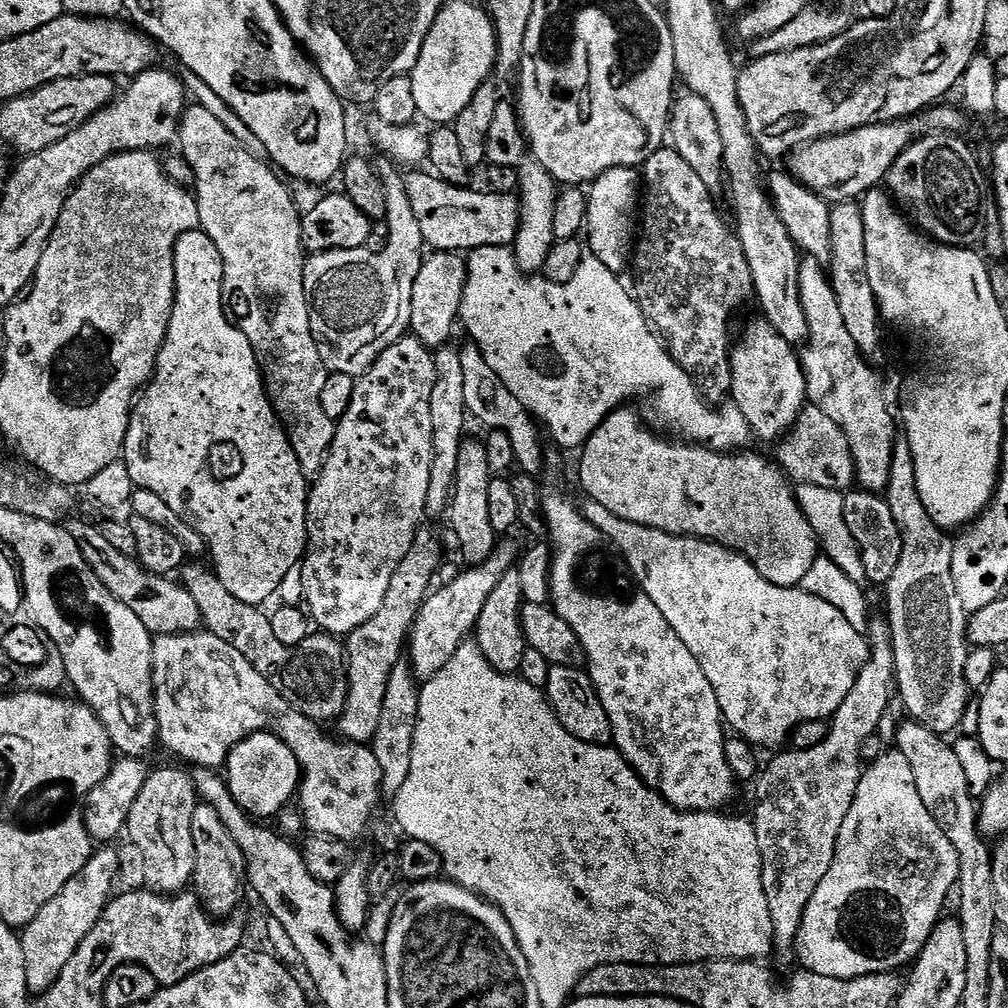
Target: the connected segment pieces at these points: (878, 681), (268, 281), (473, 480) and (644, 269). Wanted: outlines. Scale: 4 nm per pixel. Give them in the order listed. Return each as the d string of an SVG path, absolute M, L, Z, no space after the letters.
M873 619L866 639L868 661L854 682L854 690L846 694L842 706L831 717L828 737L818 746L781 751L776 754L781 756L774 757L758 776L754 823L762 854L762 890L766 890L770 906L774 952L784 964L794 960L806 906L836 857L838 834L860 785L860 743L879 730L898 692L892 631L887 619Z
M197 106L185 111L180 119L179 144L184 161L196 175L194 195L200 215L200 228L212 239L214 246L218 246L218 254L222 254L224 299L230 302L231 315L239 321L238 326L254 347L260 373L264 375L268 400L280 419L280 425L284 427L290 446L298 458L298 466L302 466L305 476L315 478L328 461L337 421L328 417L326 410L322 410L322 386L326 386L329 371L322 362L311 330L311 305L304 282L306 253L300 229L301 209L296 209L287 186L283 184L285 181L265 161L252 158L241 142L209 111Z
M472 438L465 439L458 454L456 487L452 489L450 517L452 516L452 532L456 535L456 540L460 543L460 552L468 559L469 565L486 562L486 558L490 558L498 543L498 533L490 524L490 509L486 498L493 478L494 473L490 470L484 444Z
M665 146L659 148L654 154L650 154L650 158L642 165L642 184L646 191L642 196L642 235L638 240L638 255L634 260L634 268L636 264L636 288L634 287L636 301L640 303L640 308L644 311L648 323L656 329L660 339L667 344L668 353L675 358L682 370L686 370L686 374L690 374L690 378L699 388L700 395L704 397L705 401L713 406L723 405L729 399L732 390L732 352L734 349L732 315L748 299L751 301L754 296L754 289L748 274L748 263L740 245L740 238L734 234L730 224L728 228L727 222L724 221L724 216L720 213L719 206L716 205L717 197L708 189L706 182L702 182L702 178L698 178L698 174L694 174L694 170L687 164L686 158L682 158L682 154L678 154L675 147Z

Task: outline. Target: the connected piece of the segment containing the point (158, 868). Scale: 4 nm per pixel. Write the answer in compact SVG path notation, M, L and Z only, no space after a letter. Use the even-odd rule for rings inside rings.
M153 769L134 800L126 834L142 858L142 874L151 891L175 894L185 891L192 881L196 857L191 819L198 803L196 784L186 769Z

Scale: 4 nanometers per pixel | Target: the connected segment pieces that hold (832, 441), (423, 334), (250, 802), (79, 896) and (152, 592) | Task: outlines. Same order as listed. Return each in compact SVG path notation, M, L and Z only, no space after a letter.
M805 407L799 422L792 427L779 448L778 463L789 481L797 485L822 486L826 490L845 493L856 484L856 462L850 442L838 426L838 422L826 418L822 410Z
M433 251L414 278L414 294L410 298L411 335L416 336L430 349L443 348L452 336L452 327L457 327L464 306L464 291L468 281L468 261L459 252Z
M255 732L247 736L228 756L226 783L234 802L253 818L279 817L288 803L297 795L302 773L300 763L286 742L272 732Z
M100 846L93 851L90 862L42 906L42 910L19 933L22 946L22 958L26 958L26 986L33 997L40 996L54 982L58 982L58 974L62 974L66 962L74 958L74 950L94 930L98 918L102 918L104 907L114 895L112 887L116 884L116 875L120 872L120 856L112 846Z
M72 518L67 521L68 532L78 542L78 550L82 550L82 558L90 562L90 570L98 574L98 582L122 602L122 606L127 606L129 610L134 610L134 615L138 617L142 626L152 633L153 637L173 636L179 632L194 632L201 627L202 619L198 602L194 600L190 590L184 588L183 583L174 581L168 576L159 576L153 572L147 572L135 556L121 554L110 542L106 542L103 531L92 524L87 524L84 520Z

